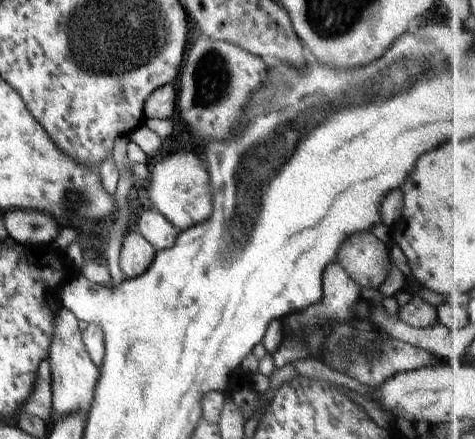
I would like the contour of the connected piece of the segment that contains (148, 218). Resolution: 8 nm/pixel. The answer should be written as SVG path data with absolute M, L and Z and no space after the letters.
M143 211L137 221L137 231L156 249L166 250L175 245L179 230L159 211Z

